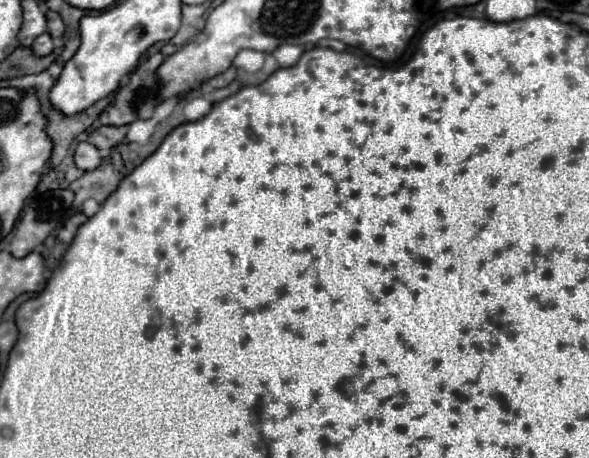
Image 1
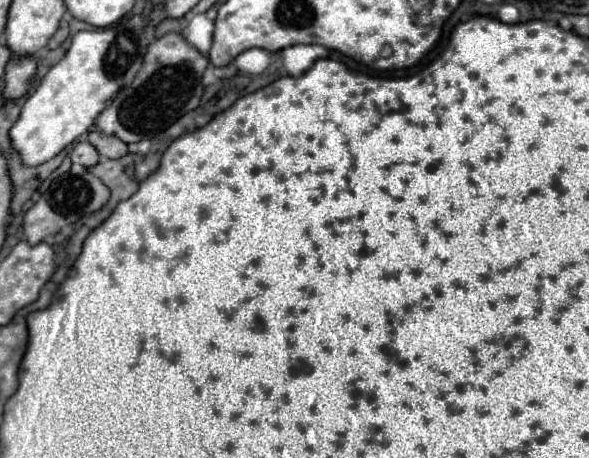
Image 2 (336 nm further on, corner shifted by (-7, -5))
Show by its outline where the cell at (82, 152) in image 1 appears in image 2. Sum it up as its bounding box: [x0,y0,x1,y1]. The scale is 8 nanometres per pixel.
[69,142,99,168]

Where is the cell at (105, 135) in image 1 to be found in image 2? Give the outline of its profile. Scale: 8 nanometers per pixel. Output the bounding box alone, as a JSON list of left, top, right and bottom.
[89,132,127,158]

